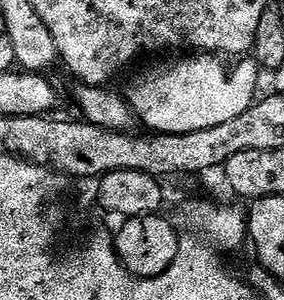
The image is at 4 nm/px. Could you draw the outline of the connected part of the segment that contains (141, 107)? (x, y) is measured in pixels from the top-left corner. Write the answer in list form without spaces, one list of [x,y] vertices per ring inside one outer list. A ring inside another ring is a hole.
[[[204,52],[185,56],[182,62],[170,66],[157,66],[141,74],[127,89],[129,107],[142,127],[158,134],[182,134],[199,132],[199,128],[215,128],[215,124],[227,124],[235,116],[243,116],[251,108],[257,94],[256,61],[241,60],[237,71],[229,75],[220,57]],[[249,61],[249,62],[245,62]],[[257,94],[257,95],[256,95]]]

